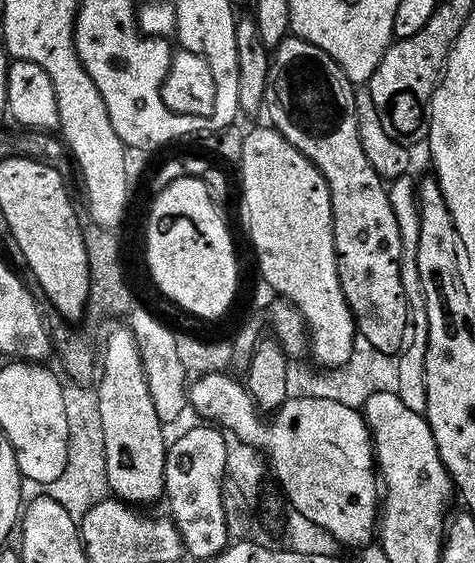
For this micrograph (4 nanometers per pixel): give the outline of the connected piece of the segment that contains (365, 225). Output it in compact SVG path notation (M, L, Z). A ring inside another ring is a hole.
M288 37L284 41L280 41L280 45L273 48L272 58L270 60L270 72L268 73L268 85L266 86L266 102L264 104L264 115L267 115L269 126L275 131L281 133L282 136L293 145L297 151L304 153L304 157L308 157L308 161L312 161L316 165L318 172L324 177L324 181L328 185L328 193L330 194L330 204L332 205L332 229L334 230L334 255L338 258L337 277L340 281L341 291L345 295L345 301L353 313L355 328L357 332L366 337L373 347L381 351L381 353L397 356L405 346L409 332L409 315L407 313L407 298L404 297L403 279L400 277L399 263L401 261L401 235L400 227L396 221L396 214L392 211L392 204L389 200L387 184L376 173L376 169L372 169L372 164L368 162L368 157L364 157L364 145L360 145L360 133L358 132L358 118L356 117L356 97L354 96L356 85L344 73L344 69L340 69L340 65L336 65L336 61L332 61L332 57L328 57L328 53L324 53L324 49L320 49L316 45L312 45L308 41L297 37Z

